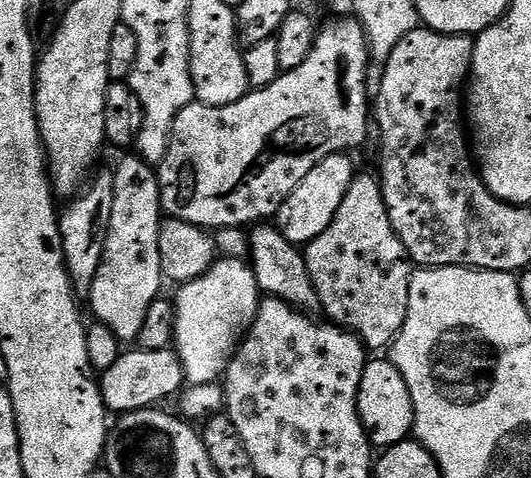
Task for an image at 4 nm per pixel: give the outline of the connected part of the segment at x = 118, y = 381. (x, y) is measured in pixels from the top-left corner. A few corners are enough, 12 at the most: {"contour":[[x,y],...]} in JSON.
{"contour":[[125,349],[100,372],[106,408],[156,408],[187,380],[176,350]]}

